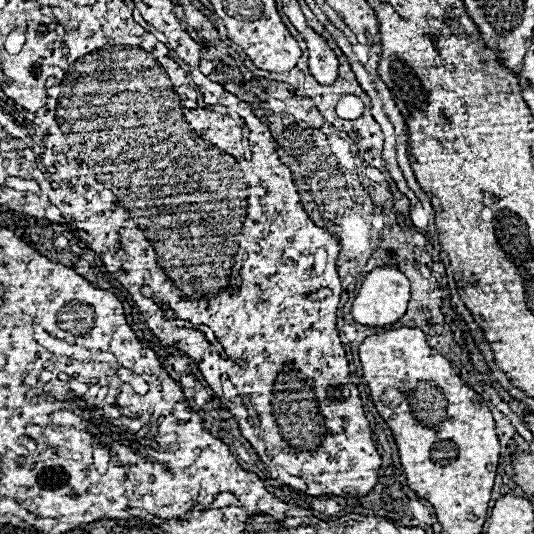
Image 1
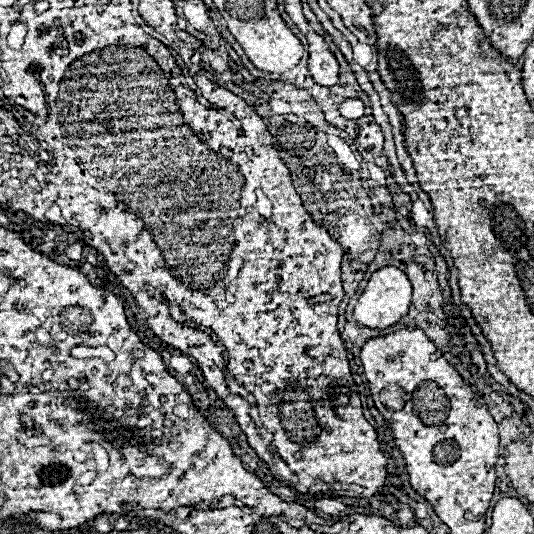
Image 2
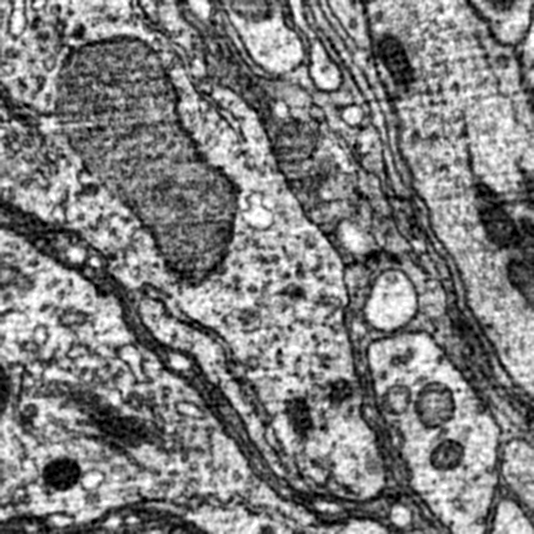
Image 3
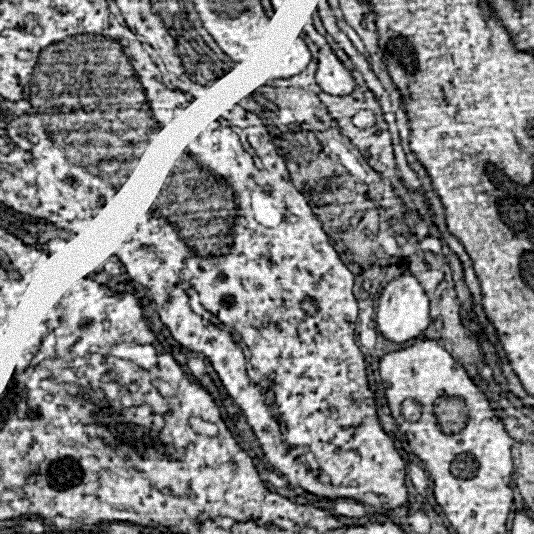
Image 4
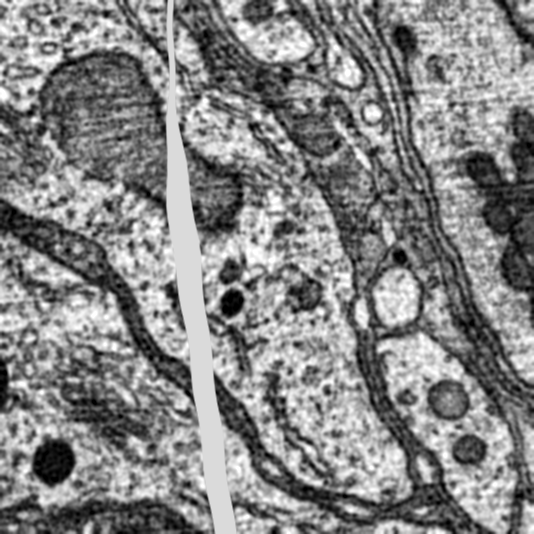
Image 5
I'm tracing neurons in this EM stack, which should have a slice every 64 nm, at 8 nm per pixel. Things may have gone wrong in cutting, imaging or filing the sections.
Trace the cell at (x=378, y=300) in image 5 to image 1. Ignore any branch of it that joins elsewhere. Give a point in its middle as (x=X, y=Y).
(x=383, y=299)

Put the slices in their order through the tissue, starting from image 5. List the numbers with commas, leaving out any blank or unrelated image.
5, 4, 3, 2, 1

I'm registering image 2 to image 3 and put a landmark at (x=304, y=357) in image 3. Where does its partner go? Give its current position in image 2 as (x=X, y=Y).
(x=302, y=360)

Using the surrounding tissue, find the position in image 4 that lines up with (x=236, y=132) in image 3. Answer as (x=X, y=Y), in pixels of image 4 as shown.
(x=239, y=136)

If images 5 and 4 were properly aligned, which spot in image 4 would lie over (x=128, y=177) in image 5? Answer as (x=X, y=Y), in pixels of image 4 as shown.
(x=117, y=174)

